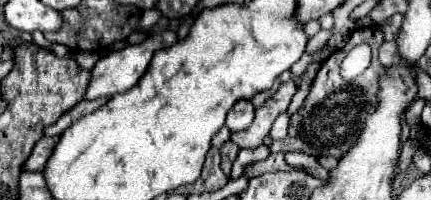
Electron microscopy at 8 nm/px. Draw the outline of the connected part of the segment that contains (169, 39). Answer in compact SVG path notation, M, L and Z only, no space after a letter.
M165 30L161 34L153 34L153 36L147 36L141 44L135 44L135 46L125 46L123 50L117 50L117 52L111 52L107 56L103 56L93 72L91 72L91 82L89 82L89 88L87 88L87 100L95 100L95 98L111 98L119 92L125 92L129 90L133 84L137 84L137 80L145 74L147 66L149 66L149 60L153 56L155 50L159 48L165 48L165 46L171 46L173 42L177 40L177 34L173 30Z

